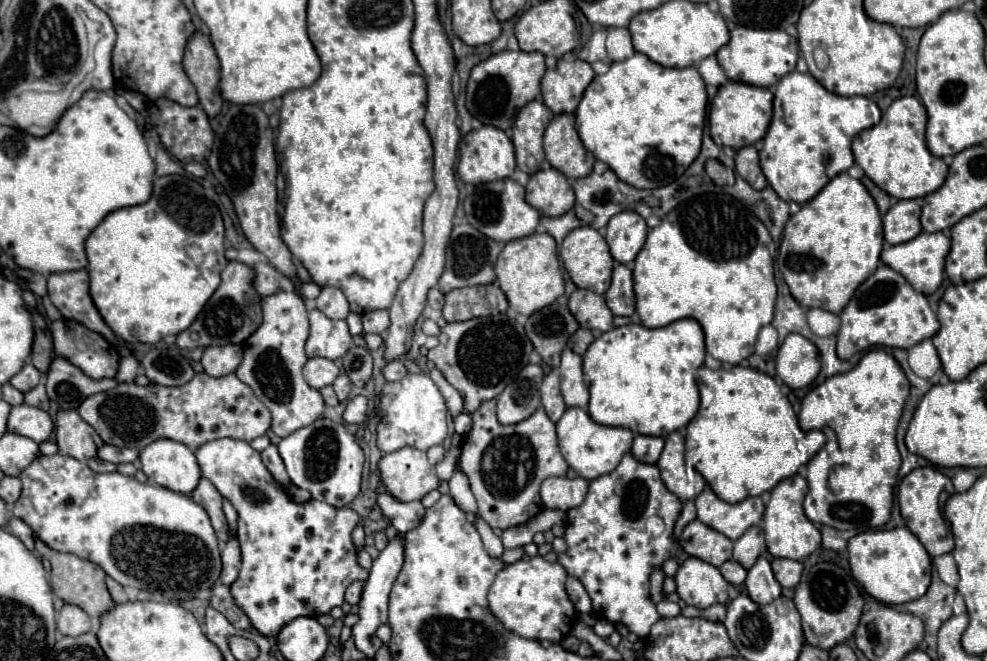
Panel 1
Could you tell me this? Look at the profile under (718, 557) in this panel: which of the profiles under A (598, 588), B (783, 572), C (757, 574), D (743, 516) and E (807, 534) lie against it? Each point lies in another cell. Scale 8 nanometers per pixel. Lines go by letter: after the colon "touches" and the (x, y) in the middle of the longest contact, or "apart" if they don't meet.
A: touches (681, 547)
B: apart
C: apart
D: touches (715, 530)
E: apart

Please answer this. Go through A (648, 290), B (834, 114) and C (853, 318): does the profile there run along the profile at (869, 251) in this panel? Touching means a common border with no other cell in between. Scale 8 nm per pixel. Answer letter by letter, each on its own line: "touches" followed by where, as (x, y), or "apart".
A: touches (775, 263)
B: touches (823, 187)
C: touches (857, 288)

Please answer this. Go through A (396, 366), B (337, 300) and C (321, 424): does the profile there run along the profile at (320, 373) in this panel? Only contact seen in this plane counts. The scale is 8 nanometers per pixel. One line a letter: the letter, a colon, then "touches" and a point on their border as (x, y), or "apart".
A: apart
B: apart
C: apart

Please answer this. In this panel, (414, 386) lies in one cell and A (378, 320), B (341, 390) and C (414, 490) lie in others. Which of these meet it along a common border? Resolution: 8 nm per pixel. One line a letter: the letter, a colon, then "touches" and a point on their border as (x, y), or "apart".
A: apart
B: apart
C: touches (406, 446)

